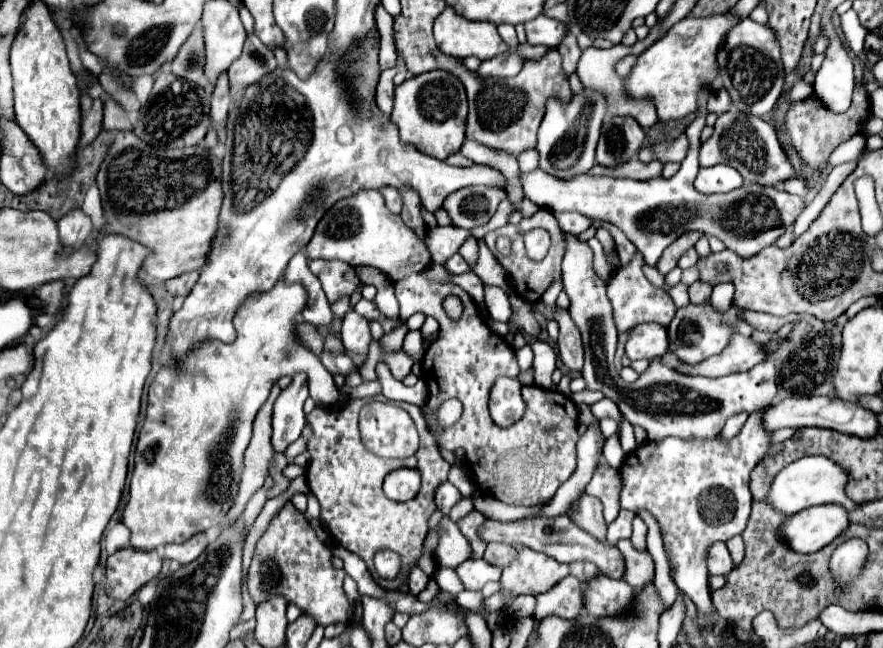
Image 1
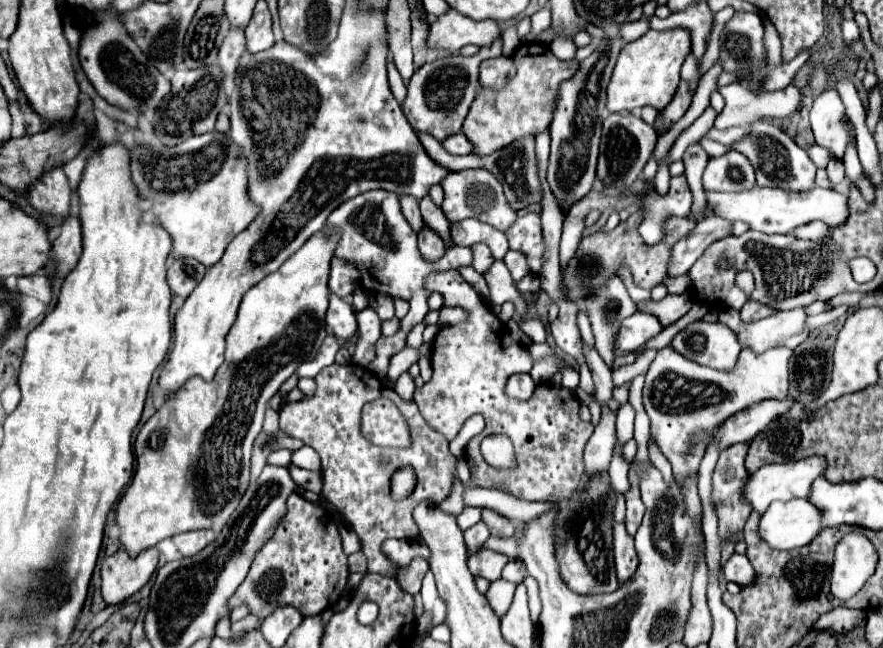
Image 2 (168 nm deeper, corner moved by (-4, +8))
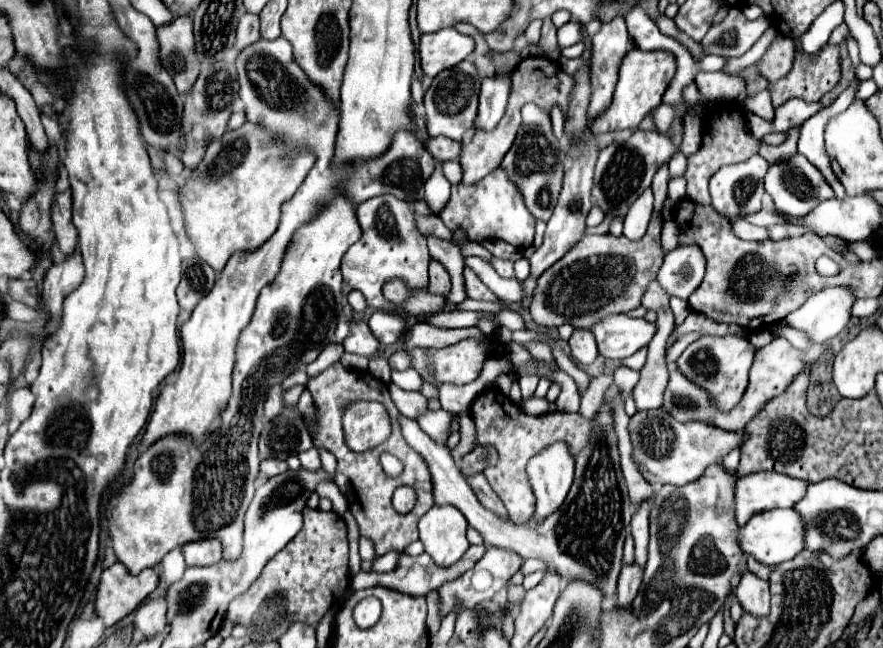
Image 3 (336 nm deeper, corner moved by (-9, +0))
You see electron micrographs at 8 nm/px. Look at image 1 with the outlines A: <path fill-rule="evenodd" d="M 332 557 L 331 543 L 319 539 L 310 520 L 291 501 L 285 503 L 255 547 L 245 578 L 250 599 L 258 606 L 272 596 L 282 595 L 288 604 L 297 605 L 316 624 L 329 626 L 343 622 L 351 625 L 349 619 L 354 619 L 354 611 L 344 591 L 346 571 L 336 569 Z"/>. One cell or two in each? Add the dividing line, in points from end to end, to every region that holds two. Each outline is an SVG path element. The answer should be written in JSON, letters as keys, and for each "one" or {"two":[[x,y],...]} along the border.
{"A":"one"}

